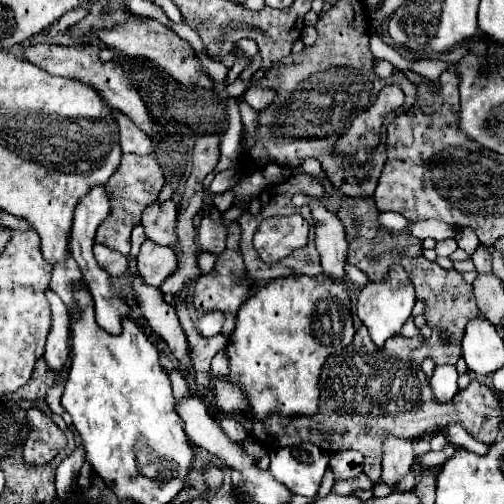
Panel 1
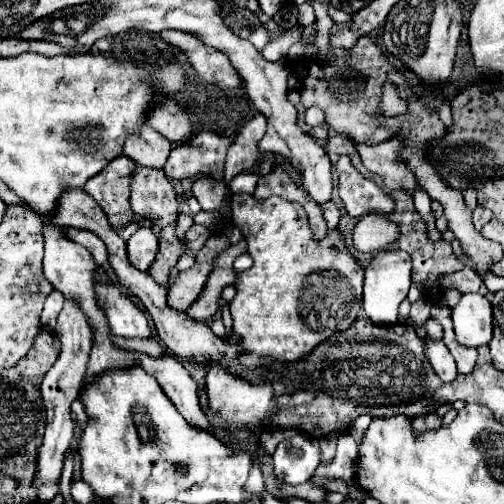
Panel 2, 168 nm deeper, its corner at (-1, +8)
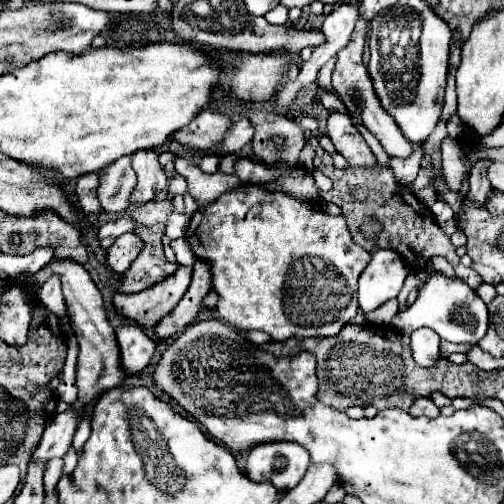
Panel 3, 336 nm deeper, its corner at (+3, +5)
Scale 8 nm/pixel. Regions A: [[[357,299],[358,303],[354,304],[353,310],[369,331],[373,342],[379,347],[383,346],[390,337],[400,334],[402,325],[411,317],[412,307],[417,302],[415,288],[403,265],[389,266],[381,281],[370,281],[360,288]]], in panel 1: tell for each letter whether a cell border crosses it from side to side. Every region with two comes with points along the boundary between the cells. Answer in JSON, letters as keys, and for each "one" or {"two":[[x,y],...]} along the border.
{"A":"one"}

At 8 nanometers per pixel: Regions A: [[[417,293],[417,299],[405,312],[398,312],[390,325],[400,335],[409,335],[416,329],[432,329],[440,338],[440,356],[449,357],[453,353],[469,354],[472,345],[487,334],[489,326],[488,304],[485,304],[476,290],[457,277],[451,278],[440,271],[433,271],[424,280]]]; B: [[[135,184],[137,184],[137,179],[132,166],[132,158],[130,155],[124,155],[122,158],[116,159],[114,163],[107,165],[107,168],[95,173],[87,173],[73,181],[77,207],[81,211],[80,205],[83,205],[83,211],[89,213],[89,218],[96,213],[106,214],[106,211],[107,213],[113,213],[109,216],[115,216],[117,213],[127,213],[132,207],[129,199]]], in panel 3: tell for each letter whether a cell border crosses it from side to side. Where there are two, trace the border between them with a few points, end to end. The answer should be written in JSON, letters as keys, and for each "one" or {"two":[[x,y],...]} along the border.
{"A":{"two":[[440,340],[467,342],[471,346]]},"B":{"two":[[98,172],[95,197],[103,212]]}}

